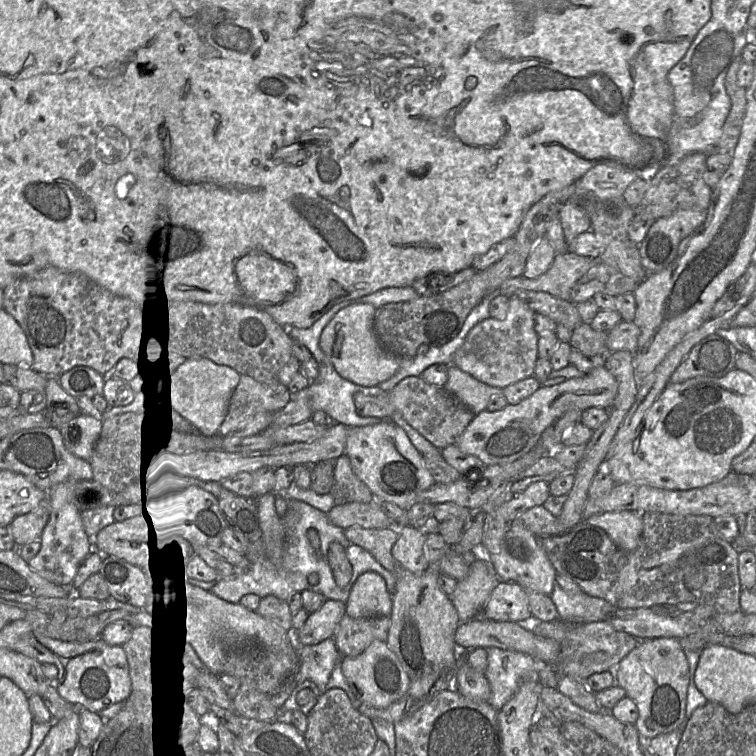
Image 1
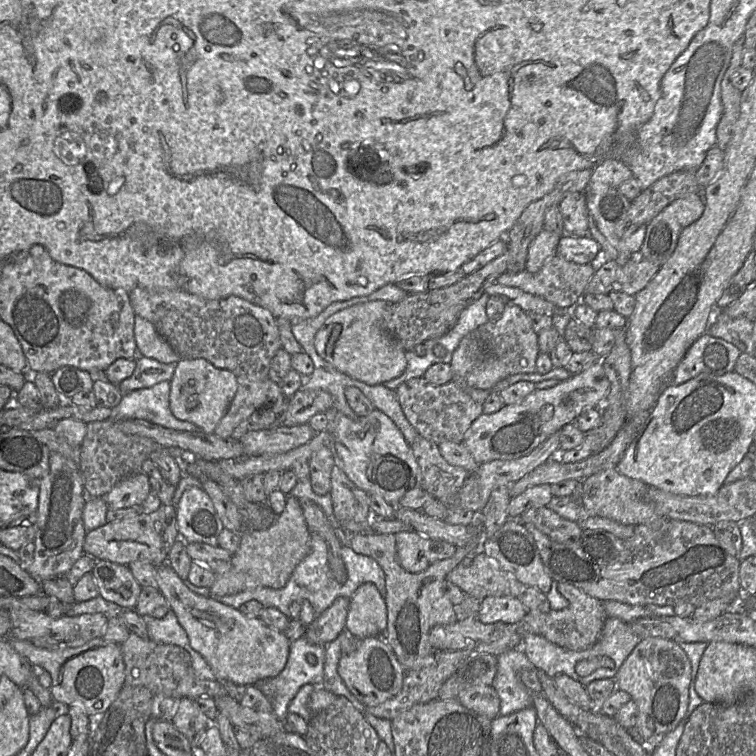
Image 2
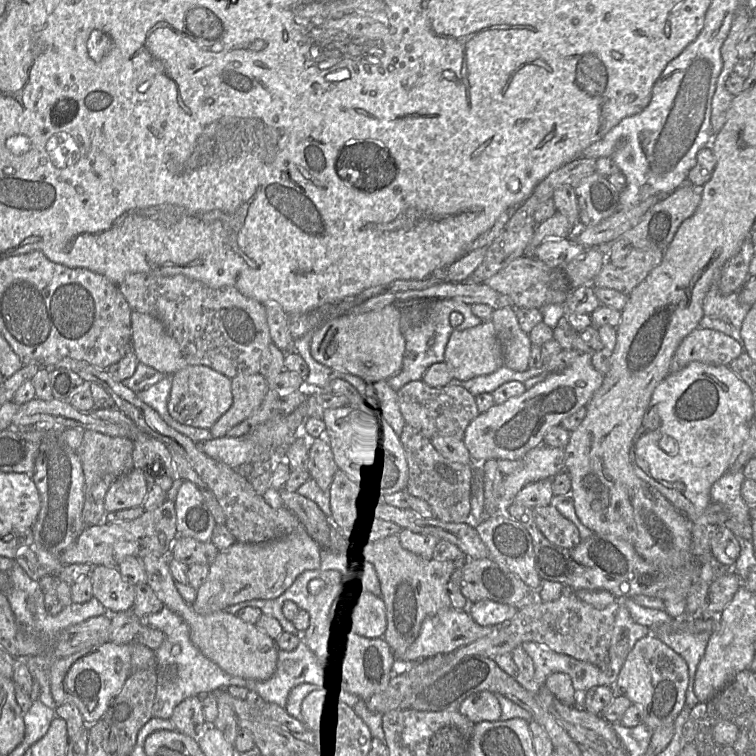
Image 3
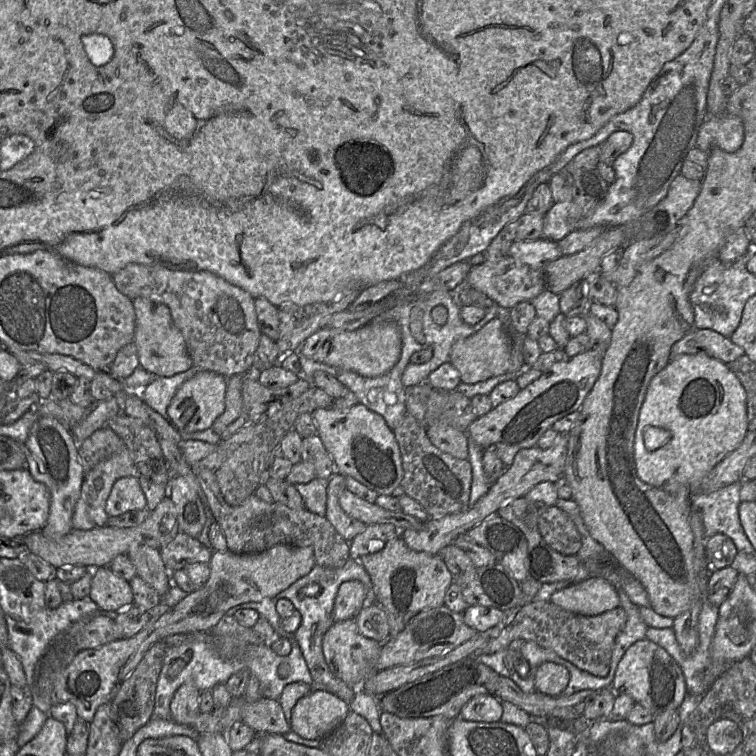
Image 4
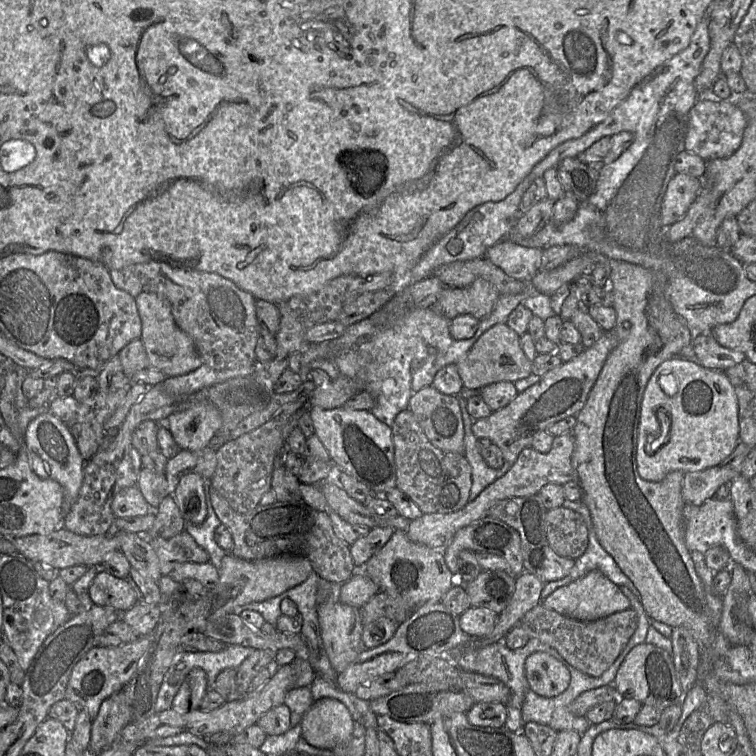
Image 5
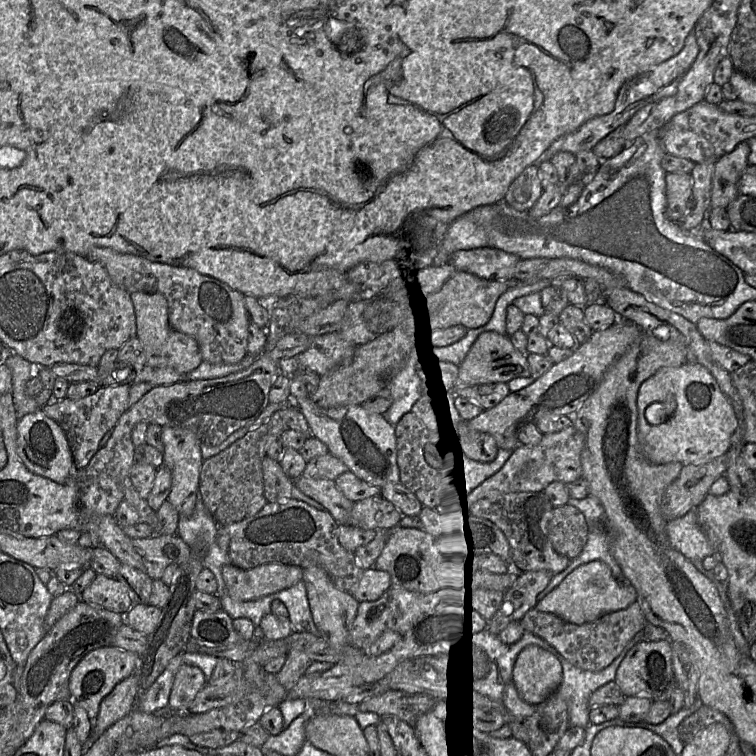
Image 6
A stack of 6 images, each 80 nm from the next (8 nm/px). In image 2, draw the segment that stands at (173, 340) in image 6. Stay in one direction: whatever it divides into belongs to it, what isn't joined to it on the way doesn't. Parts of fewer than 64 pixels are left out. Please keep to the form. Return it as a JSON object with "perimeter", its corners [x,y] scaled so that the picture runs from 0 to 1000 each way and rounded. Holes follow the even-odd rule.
{"perimeter":[[[179,417],[177,444],[184,471],[205,475],[213,480],[235,480],[239,472],[209,440],[205,431]]]}

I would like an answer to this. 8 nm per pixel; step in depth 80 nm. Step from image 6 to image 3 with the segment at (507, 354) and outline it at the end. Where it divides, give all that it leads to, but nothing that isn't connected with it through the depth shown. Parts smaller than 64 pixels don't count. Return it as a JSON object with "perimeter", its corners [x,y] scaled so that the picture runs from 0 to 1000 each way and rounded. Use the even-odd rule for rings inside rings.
{"perimeter":[[[651,425],[612,438],[601,437],[589,463],[587,478],[598,489],[602,504],[619,504],[664,485],[664,458]]]}

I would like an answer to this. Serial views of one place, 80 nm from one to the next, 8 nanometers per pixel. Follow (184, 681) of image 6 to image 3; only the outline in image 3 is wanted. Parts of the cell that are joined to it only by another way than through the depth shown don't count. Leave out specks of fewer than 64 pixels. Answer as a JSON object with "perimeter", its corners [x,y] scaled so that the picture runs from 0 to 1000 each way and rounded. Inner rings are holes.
{"perimeter":[[[251,921],[241,926],[230,937],[225,952],[233,960],[233,967],[262,978],[274,960],[265,922]]]}

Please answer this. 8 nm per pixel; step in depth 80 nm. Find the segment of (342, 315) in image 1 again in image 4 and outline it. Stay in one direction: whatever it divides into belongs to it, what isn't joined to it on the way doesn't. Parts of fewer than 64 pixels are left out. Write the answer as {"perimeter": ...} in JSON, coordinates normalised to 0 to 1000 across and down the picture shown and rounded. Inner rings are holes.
{"perimeter":[[[493,423],[468,438],[448,438],[427,433],[409,444],[396,460],[407,475],[470,492],[481,499],[500,499],[515,492],[528,478],[532,447],[520,425]]]}

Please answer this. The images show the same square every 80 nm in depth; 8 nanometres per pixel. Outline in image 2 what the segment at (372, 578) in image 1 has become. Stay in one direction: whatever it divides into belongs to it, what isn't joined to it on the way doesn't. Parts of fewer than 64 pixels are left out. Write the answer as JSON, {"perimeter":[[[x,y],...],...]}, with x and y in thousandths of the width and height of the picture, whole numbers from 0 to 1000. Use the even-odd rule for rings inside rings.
{"perimeter":[[[485,770],[463,792],[458,832],[474,845],[505,841],[512,829],[512,803],[499,776]]]}

